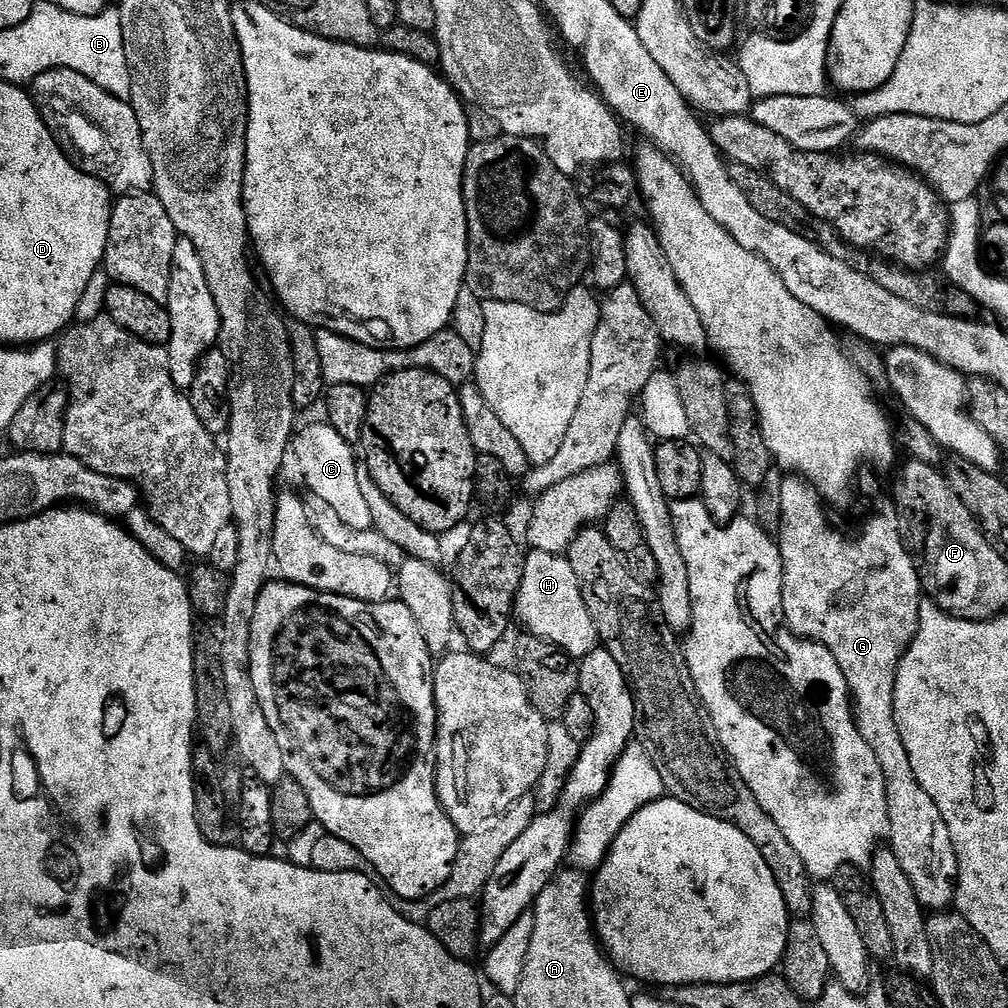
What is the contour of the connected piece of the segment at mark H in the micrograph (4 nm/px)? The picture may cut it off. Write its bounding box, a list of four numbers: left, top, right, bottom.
[515,551,598,658]

